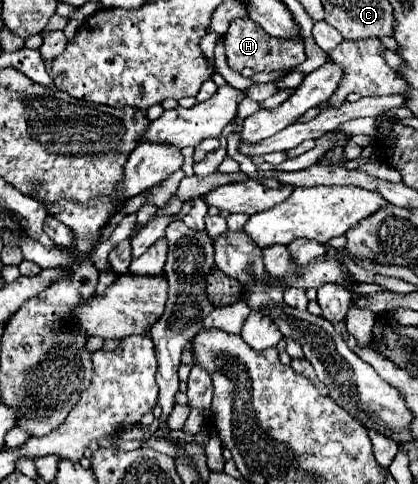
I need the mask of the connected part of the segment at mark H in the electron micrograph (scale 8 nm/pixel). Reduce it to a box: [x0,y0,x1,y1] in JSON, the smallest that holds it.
[225,17,305,73]

